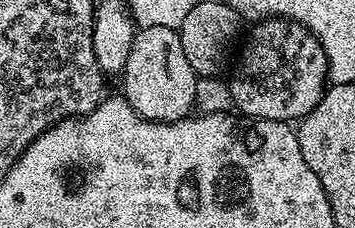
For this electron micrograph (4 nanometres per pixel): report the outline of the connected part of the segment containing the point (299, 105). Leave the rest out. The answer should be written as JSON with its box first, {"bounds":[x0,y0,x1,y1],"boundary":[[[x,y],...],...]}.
{"bounds":[227,18,328,123],"boundary":[[[261,18],[253,26],[235,55],[232,78],[227,79],[234,107],[250,118],[295,123],[322,100],[328,82],[326,52],[307,28],[288,18]]]}

